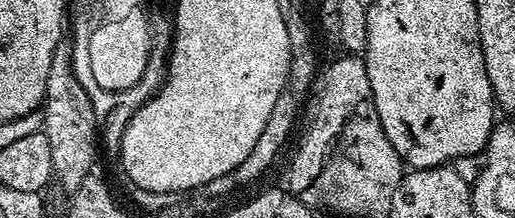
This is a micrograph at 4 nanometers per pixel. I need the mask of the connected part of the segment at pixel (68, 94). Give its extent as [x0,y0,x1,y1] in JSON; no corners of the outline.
[40,37,98,193]

